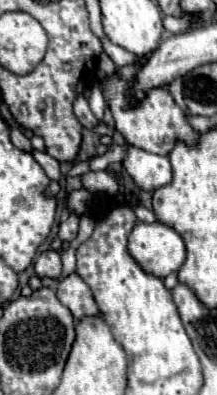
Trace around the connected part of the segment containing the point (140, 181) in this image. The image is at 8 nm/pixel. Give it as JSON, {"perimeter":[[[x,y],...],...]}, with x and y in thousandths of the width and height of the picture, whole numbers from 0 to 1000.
{"perimeter":[[[594,372],[567,423],[604,443],[622,468],[659,484],[714,484],[714,478],[788,463],[779,403],[705,392],[641,372]]]}

